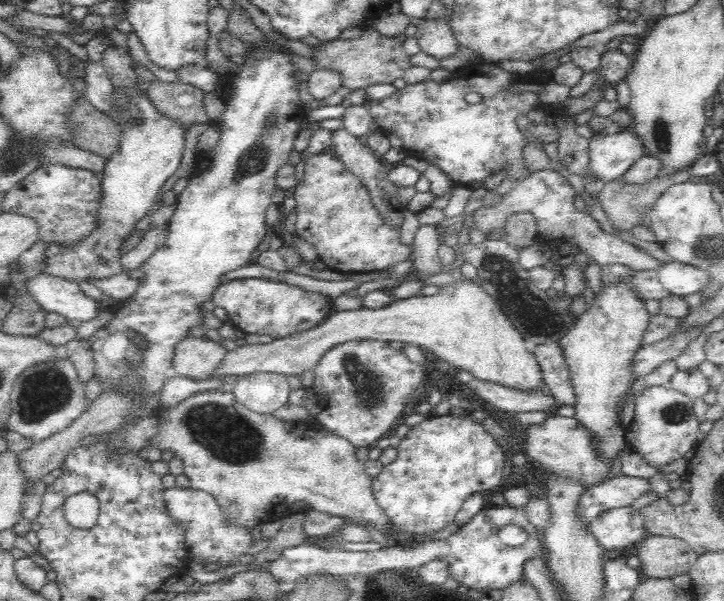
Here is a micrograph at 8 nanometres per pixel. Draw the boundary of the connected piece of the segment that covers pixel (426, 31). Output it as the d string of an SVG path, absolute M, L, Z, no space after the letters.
M425 18L417 26L415 37L420 50L436 60L458 54L458 41L445 19Z

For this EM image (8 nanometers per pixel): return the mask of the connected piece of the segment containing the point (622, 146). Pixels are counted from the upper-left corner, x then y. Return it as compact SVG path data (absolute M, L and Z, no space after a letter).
M632 130L595 135L589 142L589 167L596 179L613 181L645 154L642 141Z

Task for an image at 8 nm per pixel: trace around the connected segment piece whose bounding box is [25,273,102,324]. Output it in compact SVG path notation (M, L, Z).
M38 273L26 279L25 287L42 310L64 316L71 323L90 321L102 310L98 301L87 296L76 281Z

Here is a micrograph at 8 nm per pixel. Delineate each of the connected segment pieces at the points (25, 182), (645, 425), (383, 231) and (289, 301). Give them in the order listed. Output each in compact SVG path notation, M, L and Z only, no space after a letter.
M42 165L18 181L1 202L3 212L21 214L38 225L38 236L47 244L76 244L90 236L98 226L98 210L102 202L100 176L64 165Z
M650 386L635 400L634 417L625 429L626 446L658 470L684 458L696 444L699 420L695 417L693 401L670 386Z
M331 152L312 155L305 162L302 181L289 193L295 201L297 234L312 243L317 250L319 260L326 268L336 272L385 272L390 266L396 266L404 260L411 260L411 245L400 243L400 230L382 219L378 209L372 204L372 197L362 181L353 175Z
M243 278L223 282L214 291L214 306L220 306L238 328L249 334L270 335L274 339L311 330L320 324L322 319L330 316L332 299L315 292L300 290L292 284L270 282L261 278Z

